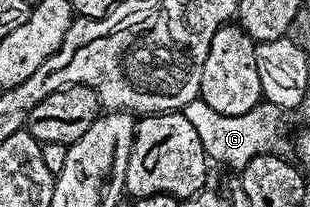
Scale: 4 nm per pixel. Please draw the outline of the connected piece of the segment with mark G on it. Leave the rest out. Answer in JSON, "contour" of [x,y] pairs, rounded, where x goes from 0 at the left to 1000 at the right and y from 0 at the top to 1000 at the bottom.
{"contour":[[[648,469],[623,478],[610,507],[590,517],[587,551],[610,599],[623,599],[635,657],[648,676],[648,715],[661,715],[671,768],[684,787],[710,783],[719,802],[748,802],[758,831],[781,831],[790,792],[816,773],[816,754],[845,744],[923,749],[932,725],[932,647],[926,667],[926,609],[913,594],[916,536],[877,493],[839,488],[803,541],[777,560],[726,560],[687,541],[674,502]]]}

